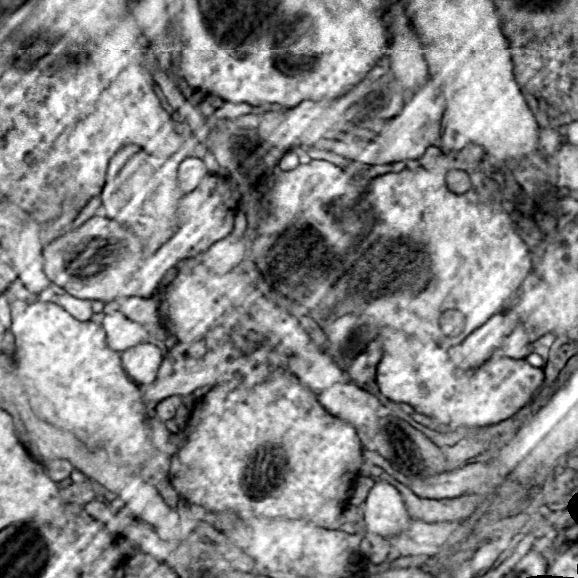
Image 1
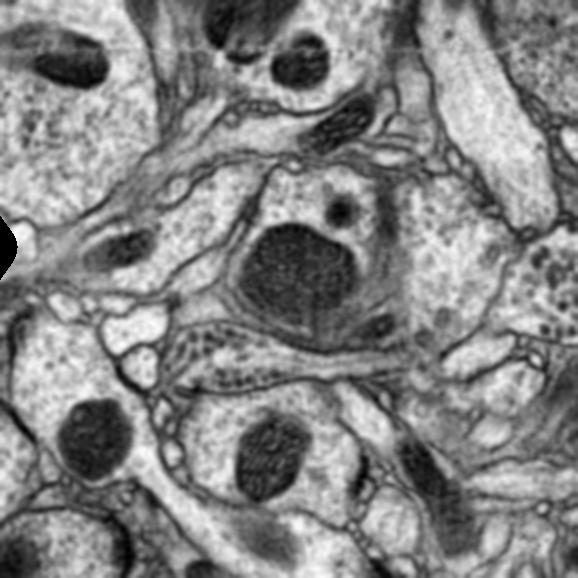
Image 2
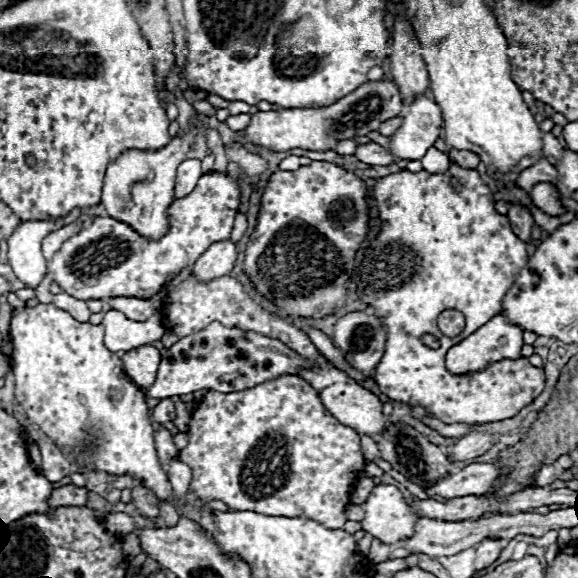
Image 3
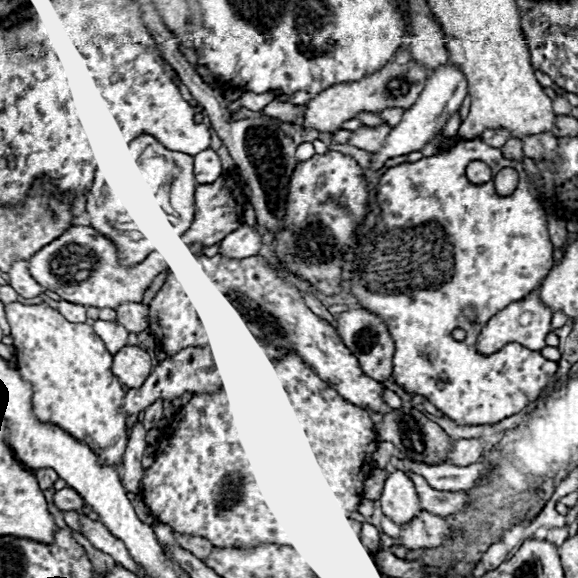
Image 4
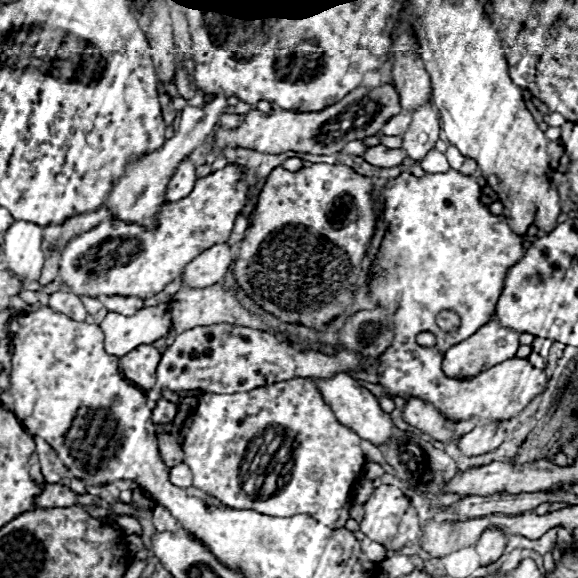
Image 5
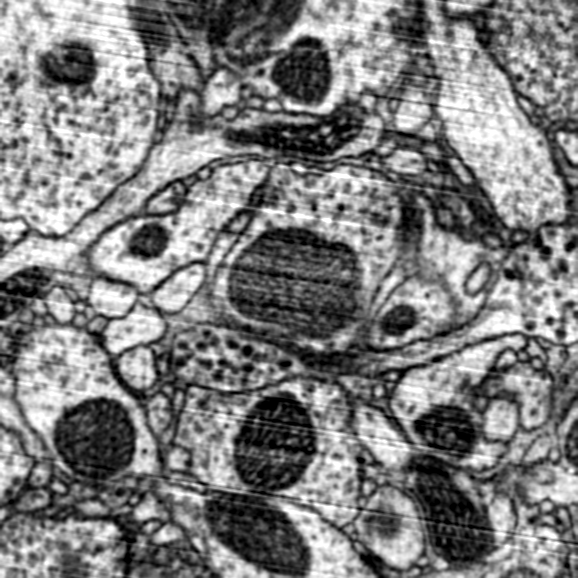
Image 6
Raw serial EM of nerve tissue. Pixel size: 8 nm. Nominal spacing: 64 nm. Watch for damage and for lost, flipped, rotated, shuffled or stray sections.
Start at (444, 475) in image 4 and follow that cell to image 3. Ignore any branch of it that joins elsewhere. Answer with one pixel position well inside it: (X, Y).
(477, 479)

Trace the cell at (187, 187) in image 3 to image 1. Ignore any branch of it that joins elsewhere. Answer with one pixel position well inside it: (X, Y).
(193, 171)

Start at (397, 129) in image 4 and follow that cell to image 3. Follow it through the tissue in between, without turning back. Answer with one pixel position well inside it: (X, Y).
(421, 129)

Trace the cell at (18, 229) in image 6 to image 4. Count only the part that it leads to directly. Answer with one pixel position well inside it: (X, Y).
(22, 281)

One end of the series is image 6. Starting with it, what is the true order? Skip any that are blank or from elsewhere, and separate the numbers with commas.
6, 2, 5, 3, 1, 4

